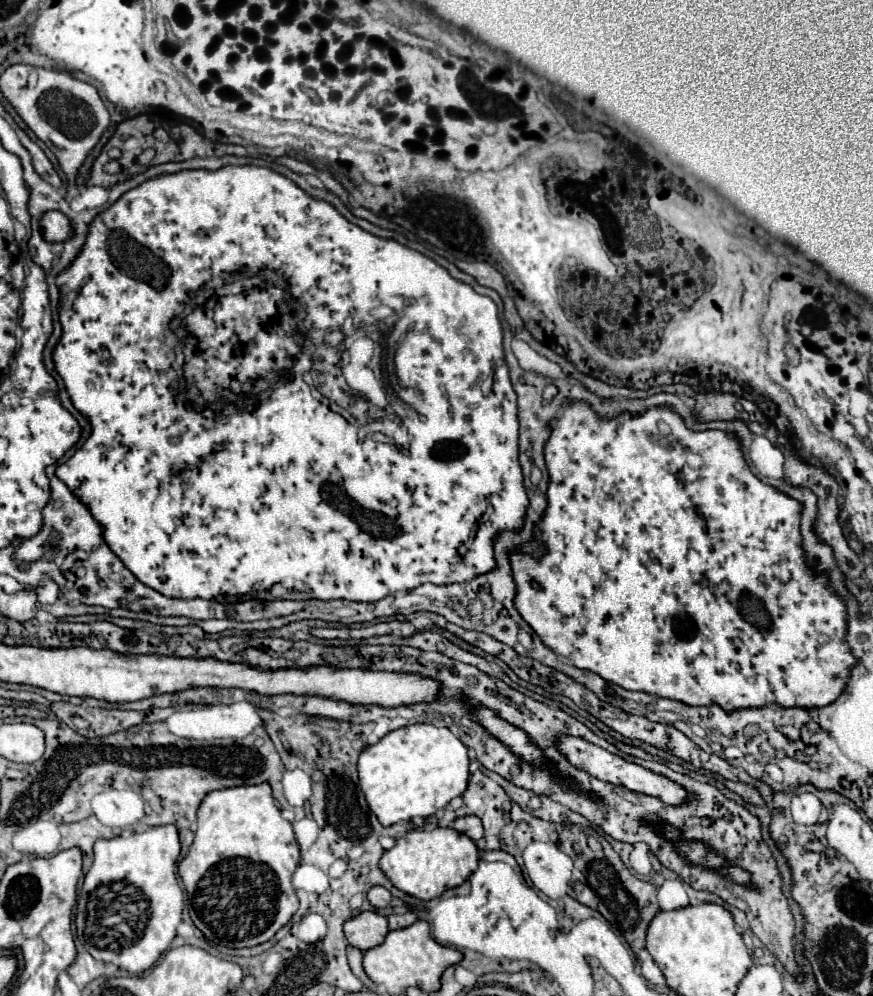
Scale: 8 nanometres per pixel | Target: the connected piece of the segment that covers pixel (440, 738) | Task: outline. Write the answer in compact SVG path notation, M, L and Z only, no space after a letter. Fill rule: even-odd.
M412 724L398 728L386 734L374 746L368 746L358 758L358 774L360 774L360 788L366 796L370 810L376 814L382 826L392 826L396 822L410 822L412 818L428 818L434 816L436 810L446 808L448 802L456 796L462 796L468 788L468 750L466 746L446 728L434 724Z

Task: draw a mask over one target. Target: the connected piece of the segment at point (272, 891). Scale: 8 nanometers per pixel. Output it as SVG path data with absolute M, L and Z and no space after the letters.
M270 784L240 786L210 792L198 808L198 830L178 874L190 898L190 916L208 942L226 948L252 948L268 942L298 910L292 874L300 864L300 850L292 824L282 818L272 798Z

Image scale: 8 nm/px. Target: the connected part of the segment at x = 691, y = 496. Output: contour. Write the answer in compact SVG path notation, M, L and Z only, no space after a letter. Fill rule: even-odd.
M568 404L568 408L562 408L562 414L554 424L544 454L550 472L548 508L538 524L536 536L544 542L546 554L540 560L534 560L530 554L512 554L512 568L518 588L516 610L550 650L570 660L576 668L590 670L624 690L640 690L662 698L674 698L690 706L718 704L726 712L736 708L758 708L764 704L816 708L832 704L840 696L848 680L848 672L852 664L856 664L856 660L852 660L852 652L844 648L842 640L844 602L828 588L826 574L812 576L804 562L798 530L800 504L776 488L762 484L750 472L742 458L738 440L720 430L690 432L682 418L668 406L652 408L638 418L622 414L614 420L600 420L588 404ZM688 454L698 454L702 458L702 466L698 470L686 464ZM532 580L542 586L540 592L532 588Z

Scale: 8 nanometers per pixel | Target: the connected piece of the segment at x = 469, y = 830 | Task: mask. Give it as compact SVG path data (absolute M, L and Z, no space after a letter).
M464 816L464 818L454 820L454 830L466 834L466 836L472 838L474 842L484 836L484 828L482 828L482 824L480 824L480 818L476 818L476 816Z

